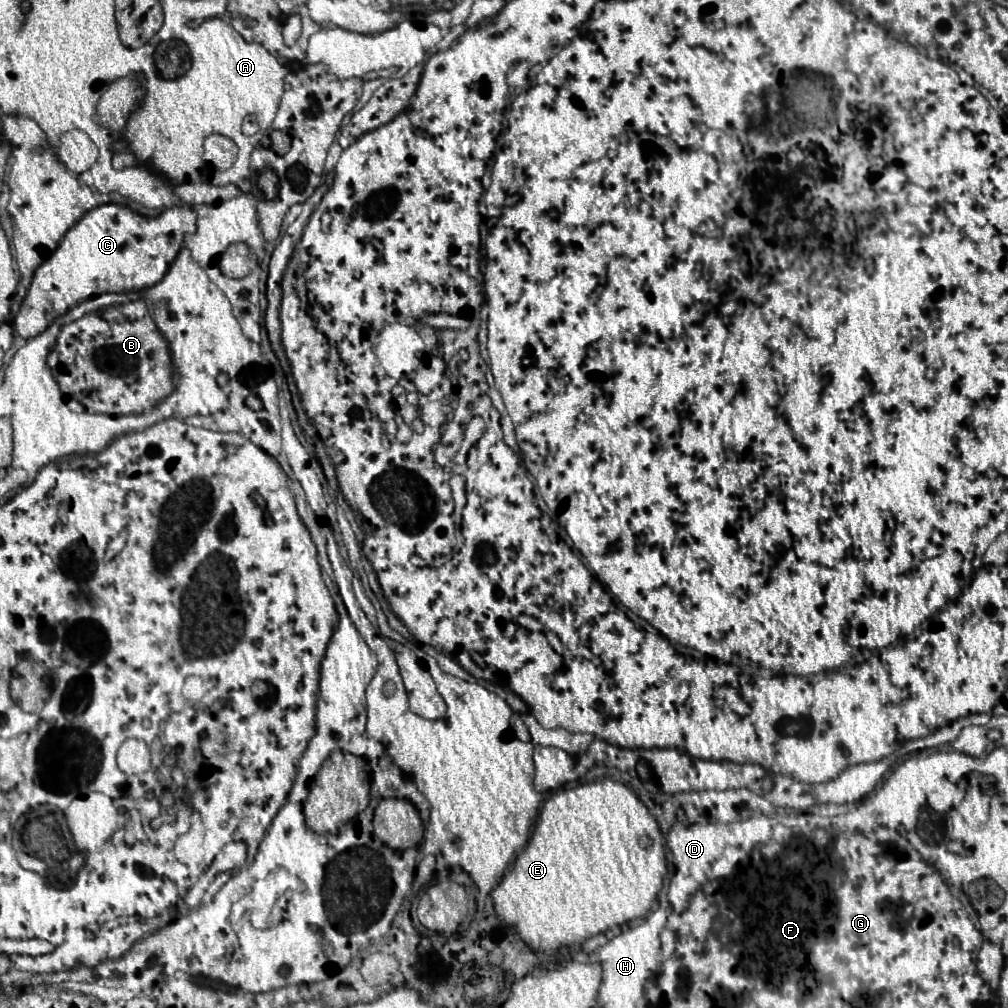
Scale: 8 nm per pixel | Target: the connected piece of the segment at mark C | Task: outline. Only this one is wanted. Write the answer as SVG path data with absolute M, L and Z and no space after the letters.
M114 203L88 211L64 235L52 257L34 271L32 285L14 321L16 333L24 339L36 337L54 317L64 315L88 297L102 293L130 293L156 285L182 249L184 233L194 231L196 211L186 205L172 207L152 219Z

